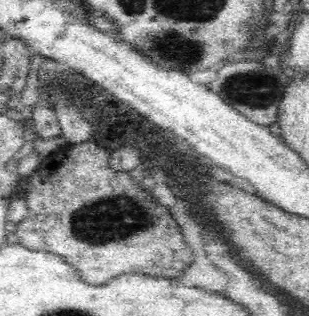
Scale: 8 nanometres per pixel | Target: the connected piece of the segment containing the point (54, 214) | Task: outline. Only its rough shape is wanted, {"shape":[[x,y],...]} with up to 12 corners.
{"shape":[[95,141],[30,177],[19,244],[85,283],[175,278],[171,209]]}

